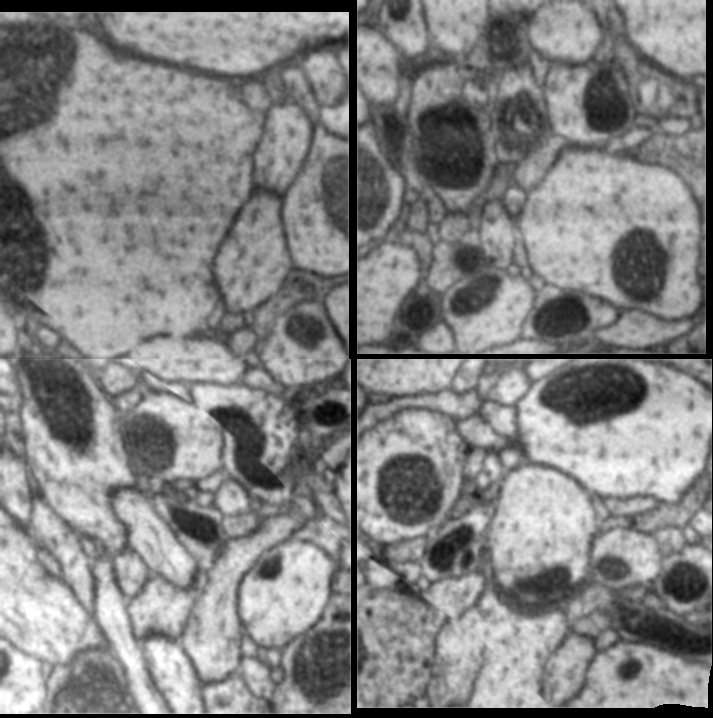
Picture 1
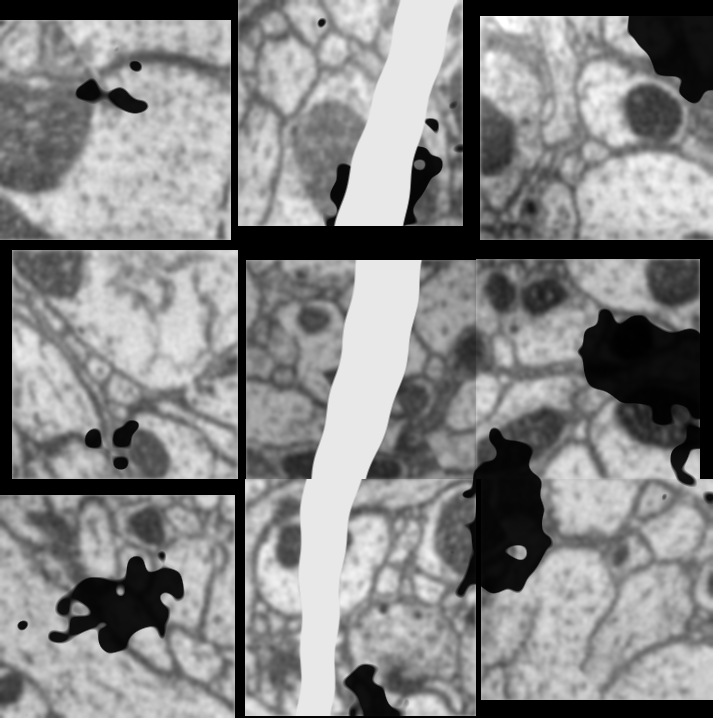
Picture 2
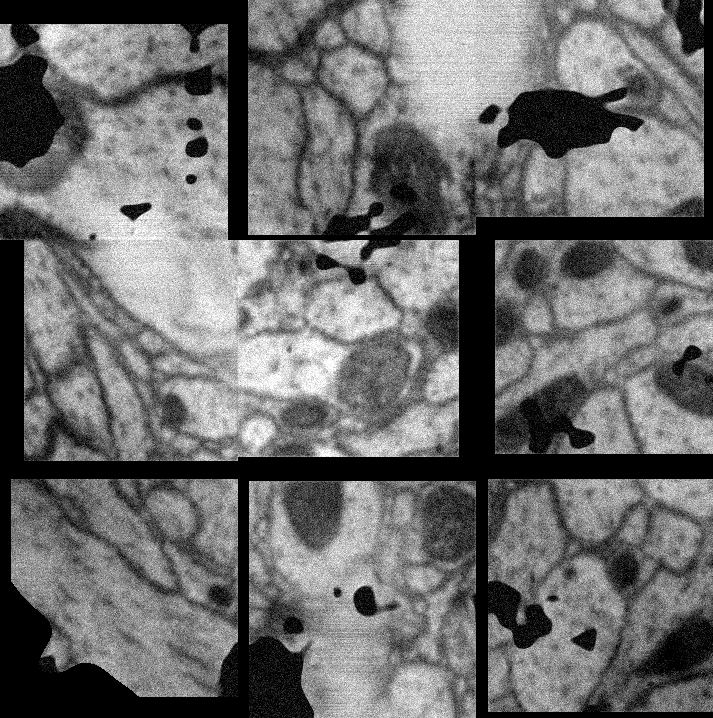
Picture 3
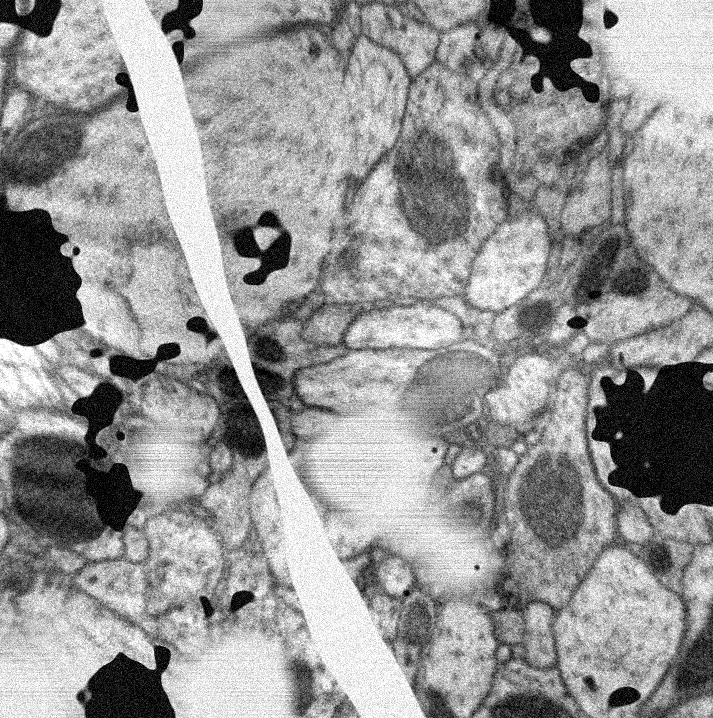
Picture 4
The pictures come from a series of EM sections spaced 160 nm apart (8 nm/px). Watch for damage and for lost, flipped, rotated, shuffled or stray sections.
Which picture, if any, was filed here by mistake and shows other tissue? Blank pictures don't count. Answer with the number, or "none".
none

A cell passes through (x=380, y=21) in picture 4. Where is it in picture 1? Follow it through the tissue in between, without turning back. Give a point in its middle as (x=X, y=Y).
(x=288, y=132)

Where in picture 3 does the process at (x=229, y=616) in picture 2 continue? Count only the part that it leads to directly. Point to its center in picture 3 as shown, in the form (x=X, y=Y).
(x=565, y=372)

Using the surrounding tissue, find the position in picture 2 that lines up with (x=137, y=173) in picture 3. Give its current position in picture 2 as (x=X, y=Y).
(x=131, y=181)

